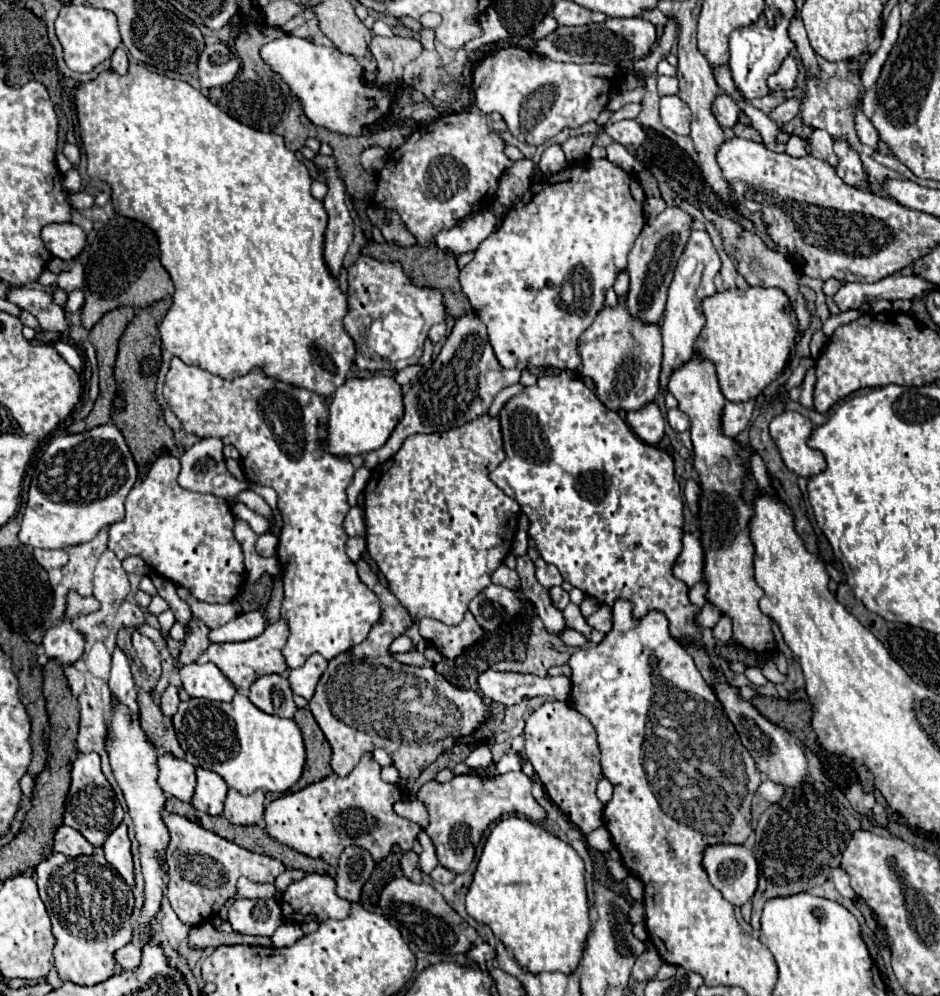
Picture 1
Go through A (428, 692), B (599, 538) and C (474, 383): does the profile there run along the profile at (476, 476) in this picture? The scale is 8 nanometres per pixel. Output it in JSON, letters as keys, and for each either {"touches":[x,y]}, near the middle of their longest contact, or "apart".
{"A":{"touches":[399,602]},"B":{"touches":[498,465]},"C":{"touches":[428,433]}}

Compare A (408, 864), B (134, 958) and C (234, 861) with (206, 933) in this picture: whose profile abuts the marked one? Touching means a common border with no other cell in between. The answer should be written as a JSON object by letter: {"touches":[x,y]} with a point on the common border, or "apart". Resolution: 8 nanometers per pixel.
{"A":"apart","B":"apart","C":{"touches":[200,924]}}

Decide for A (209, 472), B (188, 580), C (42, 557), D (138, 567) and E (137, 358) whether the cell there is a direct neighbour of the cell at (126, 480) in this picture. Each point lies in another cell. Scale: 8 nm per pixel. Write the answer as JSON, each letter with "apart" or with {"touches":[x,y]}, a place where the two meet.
{"A":"apart","B":{"touches":[123,504]},"C":{"touches":[47,548]},"D":"apart","E":{"touches":[127,446]}}

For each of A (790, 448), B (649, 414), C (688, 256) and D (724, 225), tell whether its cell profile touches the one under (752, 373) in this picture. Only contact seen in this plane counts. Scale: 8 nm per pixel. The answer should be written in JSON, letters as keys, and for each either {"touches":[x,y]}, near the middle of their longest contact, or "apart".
{"A":"apart","B":"apart","C":{"touches":[704,322]},"D":{"touches":[778,289]}}

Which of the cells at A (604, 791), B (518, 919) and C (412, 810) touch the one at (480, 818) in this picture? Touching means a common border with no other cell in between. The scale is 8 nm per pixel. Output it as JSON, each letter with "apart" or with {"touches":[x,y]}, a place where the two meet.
{"A":"apart","B":{"touches":[518,816]},"C":{"touches":[424,807]}}

